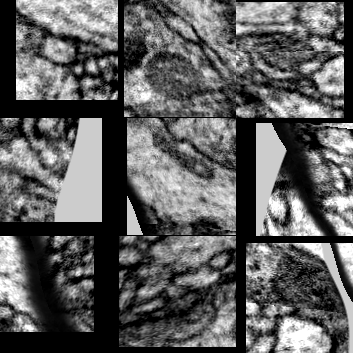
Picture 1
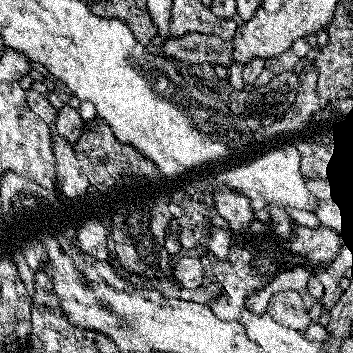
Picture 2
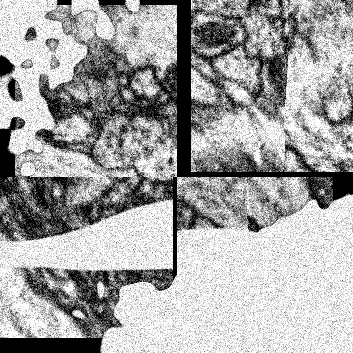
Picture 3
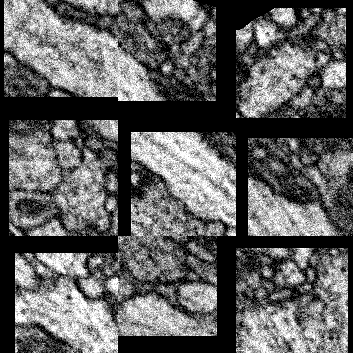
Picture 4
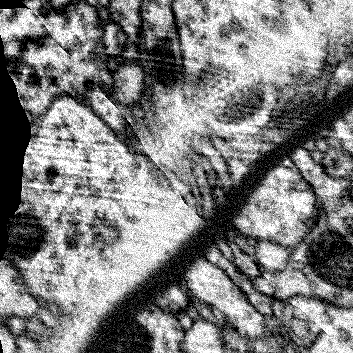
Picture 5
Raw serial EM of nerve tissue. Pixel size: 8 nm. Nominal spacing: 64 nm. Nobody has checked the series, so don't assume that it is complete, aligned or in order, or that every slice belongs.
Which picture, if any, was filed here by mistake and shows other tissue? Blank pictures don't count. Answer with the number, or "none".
5

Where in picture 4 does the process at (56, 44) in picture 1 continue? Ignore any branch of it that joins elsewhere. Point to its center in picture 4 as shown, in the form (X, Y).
(65, 127)

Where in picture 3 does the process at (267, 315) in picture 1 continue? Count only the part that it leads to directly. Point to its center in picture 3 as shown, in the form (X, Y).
(276, 81)

